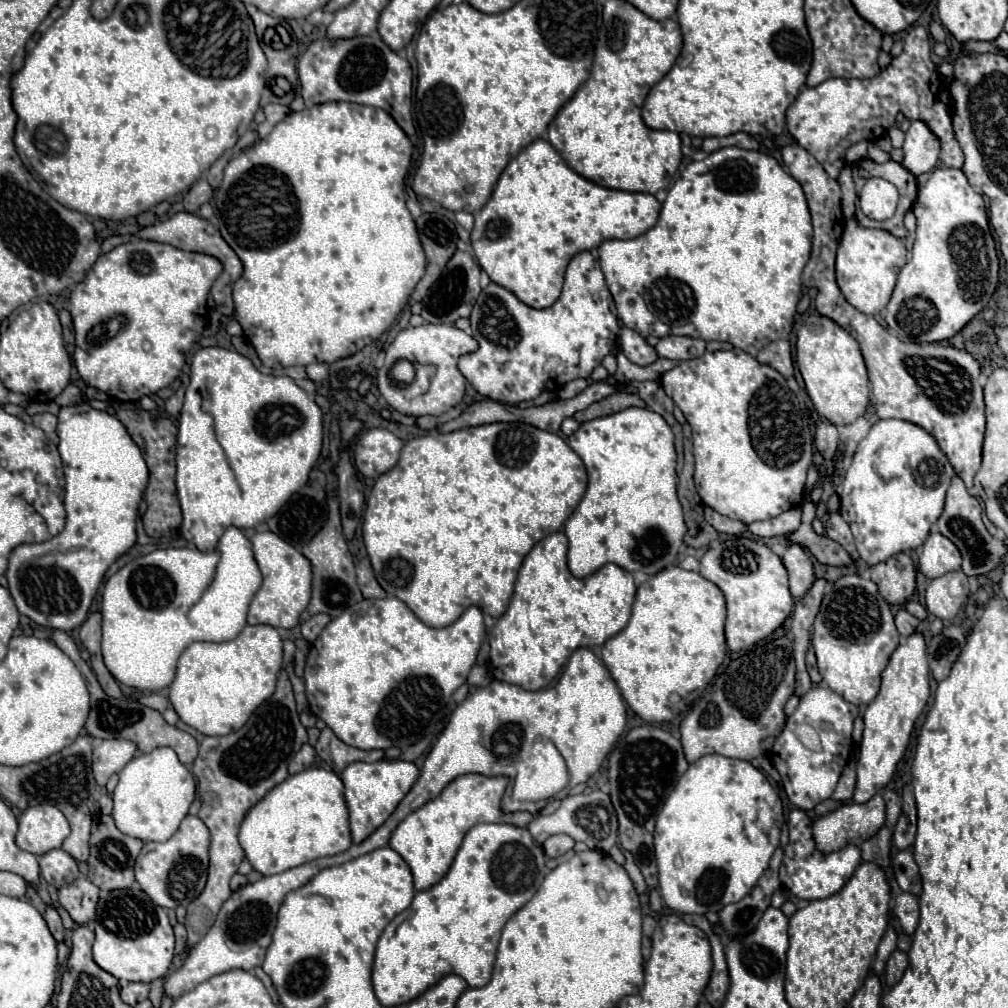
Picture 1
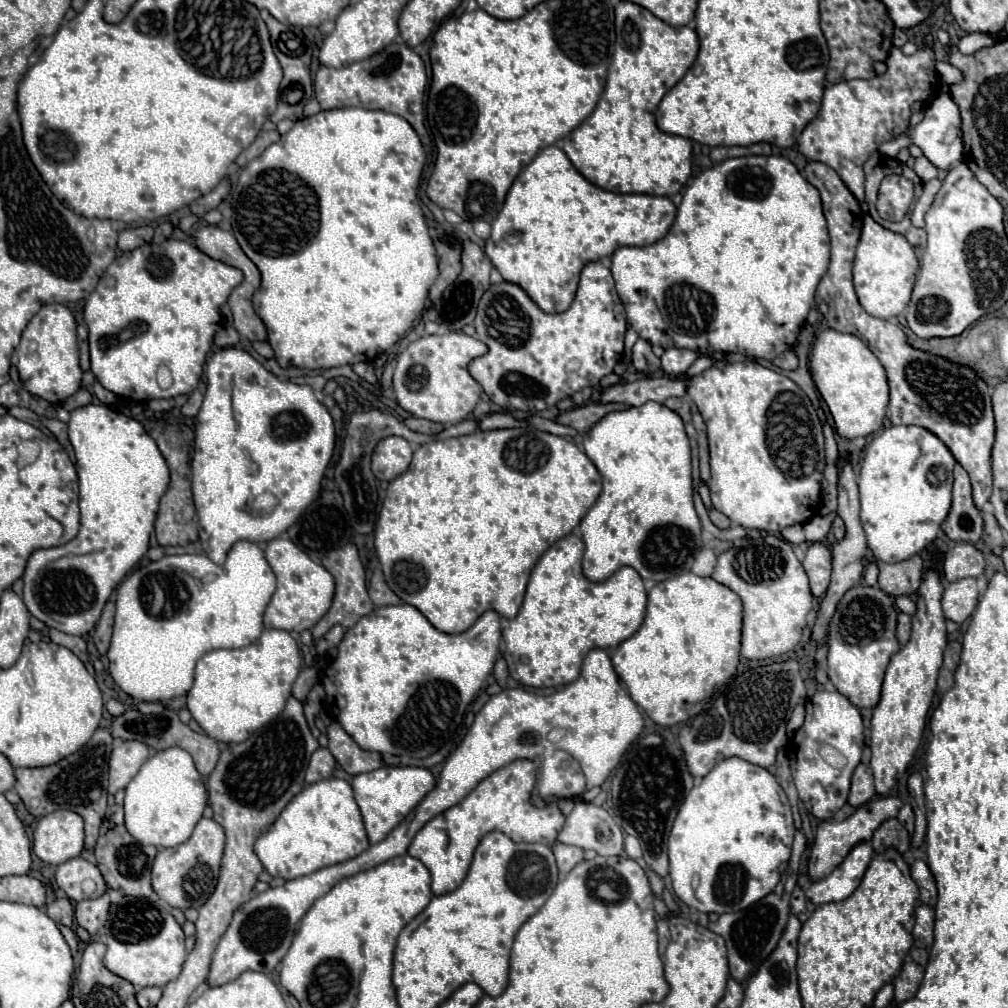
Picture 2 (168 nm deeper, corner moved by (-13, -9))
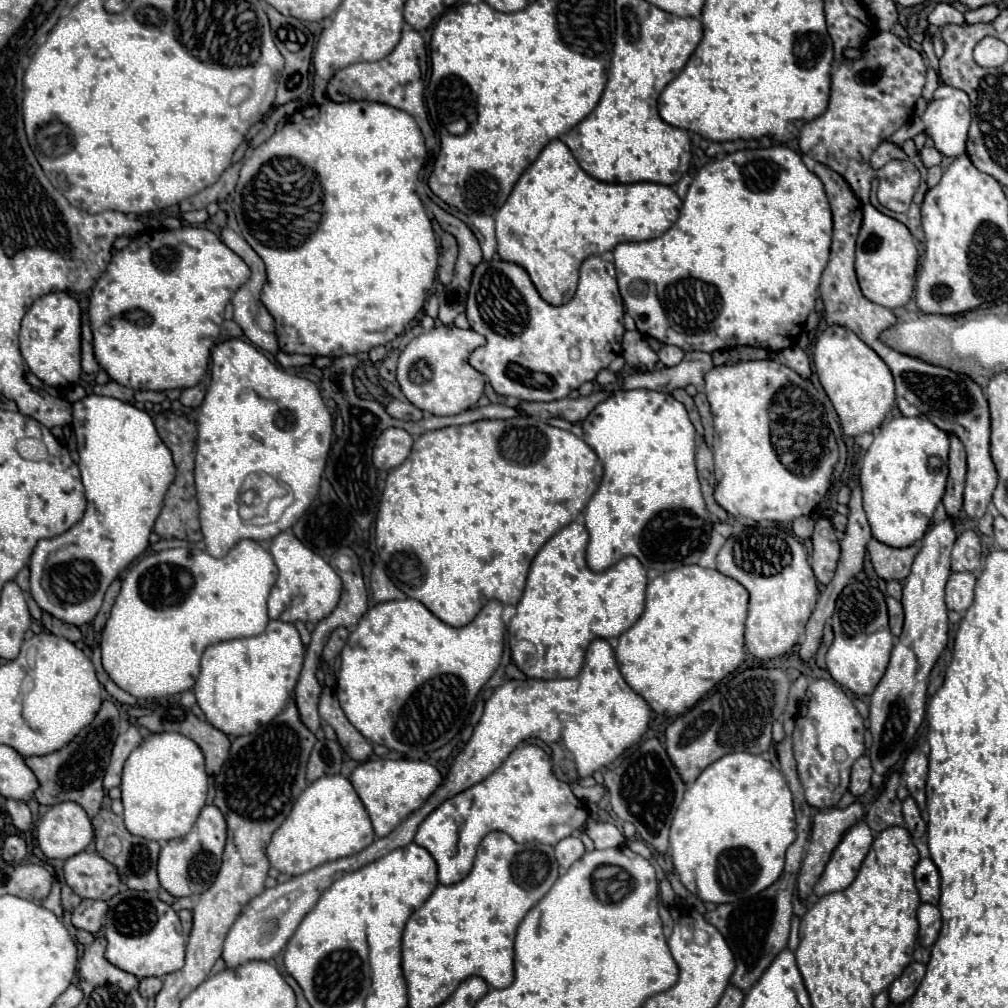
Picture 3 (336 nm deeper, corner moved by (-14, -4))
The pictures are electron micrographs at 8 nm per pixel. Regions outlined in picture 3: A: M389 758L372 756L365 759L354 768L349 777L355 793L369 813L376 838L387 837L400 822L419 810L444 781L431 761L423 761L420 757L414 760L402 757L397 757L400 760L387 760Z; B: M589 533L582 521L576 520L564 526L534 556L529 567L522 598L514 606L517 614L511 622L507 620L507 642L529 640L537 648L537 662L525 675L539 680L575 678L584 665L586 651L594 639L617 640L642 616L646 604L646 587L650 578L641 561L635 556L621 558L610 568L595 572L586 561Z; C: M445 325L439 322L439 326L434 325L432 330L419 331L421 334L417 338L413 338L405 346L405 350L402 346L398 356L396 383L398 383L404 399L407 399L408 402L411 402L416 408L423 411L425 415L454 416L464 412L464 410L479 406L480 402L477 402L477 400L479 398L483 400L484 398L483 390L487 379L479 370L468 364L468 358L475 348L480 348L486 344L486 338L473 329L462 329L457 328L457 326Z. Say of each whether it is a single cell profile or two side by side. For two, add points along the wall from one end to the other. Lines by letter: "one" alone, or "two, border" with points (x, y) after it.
A: one
B: one
C: one

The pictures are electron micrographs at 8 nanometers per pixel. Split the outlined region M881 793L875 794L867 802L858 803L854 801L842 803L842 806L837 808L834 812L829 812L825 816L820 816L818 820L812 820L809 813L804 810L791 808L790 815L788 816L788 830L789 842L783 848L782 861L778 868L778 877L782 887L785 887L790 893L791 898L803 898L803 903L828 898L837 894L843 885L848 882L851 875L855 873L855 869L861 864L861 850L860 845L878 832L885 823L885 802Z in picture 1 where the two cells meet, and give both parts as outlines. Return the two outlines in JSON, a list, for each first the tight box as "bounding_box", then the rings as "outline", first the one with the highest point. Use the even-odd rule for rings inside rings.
[{"bounding_box":[812,793,885,854],"outline":[[[881,793],[875,794],[867,802],[854,801],[842,803],[834,812],[820,816],[812,821],[812,838],[815,848],[822,854],[837,852],[849,844],[861,845],[882,828],[885,823],[885,802]]]},{"bounding_box":[778,808,862,903],"outline":[[[791,808],[787,819],[789,842],[783,848],[782,861],[778,868],[781,886],[787,889],[791,898],[795,900],[797,900],[795,896],[803,898],[803,903],[837,894],[862,861],[860,845],[856,844],[849,844],[837,852],[827,854],[819,852],[812,838],[812,821],[811,814]]]}]

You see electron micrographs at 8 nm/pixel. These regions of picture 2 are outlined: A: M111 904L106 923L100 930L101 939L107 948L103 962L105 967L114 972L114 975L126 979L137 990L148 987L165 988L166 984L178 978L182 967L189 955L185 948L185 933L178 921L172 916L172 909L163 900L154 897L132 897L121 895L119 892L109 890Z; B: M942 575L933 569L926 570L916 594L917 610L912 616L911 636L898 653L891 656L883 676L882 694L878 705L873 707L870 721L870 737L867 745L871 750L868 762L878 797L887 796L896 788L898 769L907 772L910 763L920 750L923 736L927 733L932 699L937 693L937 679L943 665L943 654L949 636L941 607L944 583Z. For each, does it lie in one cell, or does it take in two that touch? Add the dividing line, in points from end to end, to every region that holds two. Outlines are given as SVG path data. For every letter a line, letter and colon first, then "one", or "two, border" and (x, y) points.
A: one
B: one

